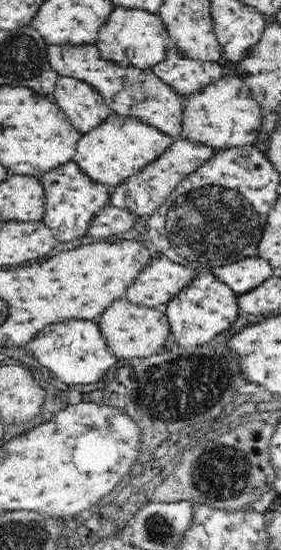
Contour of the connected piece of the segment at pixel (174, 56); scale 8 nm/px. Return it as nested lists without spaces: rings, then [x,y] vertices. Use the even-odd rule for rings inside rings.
[[[168,47],[166,61],[162,60],[162,63],[154,65],[152,71],[182,95],[198,93],[224,75],[222,65],[182,57],[178,47]]]

